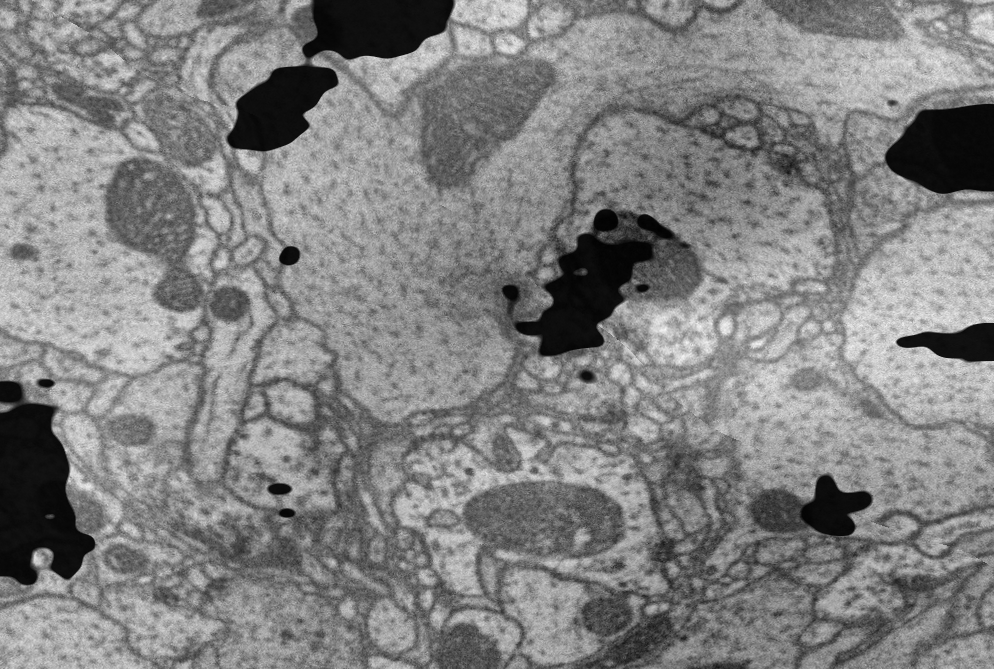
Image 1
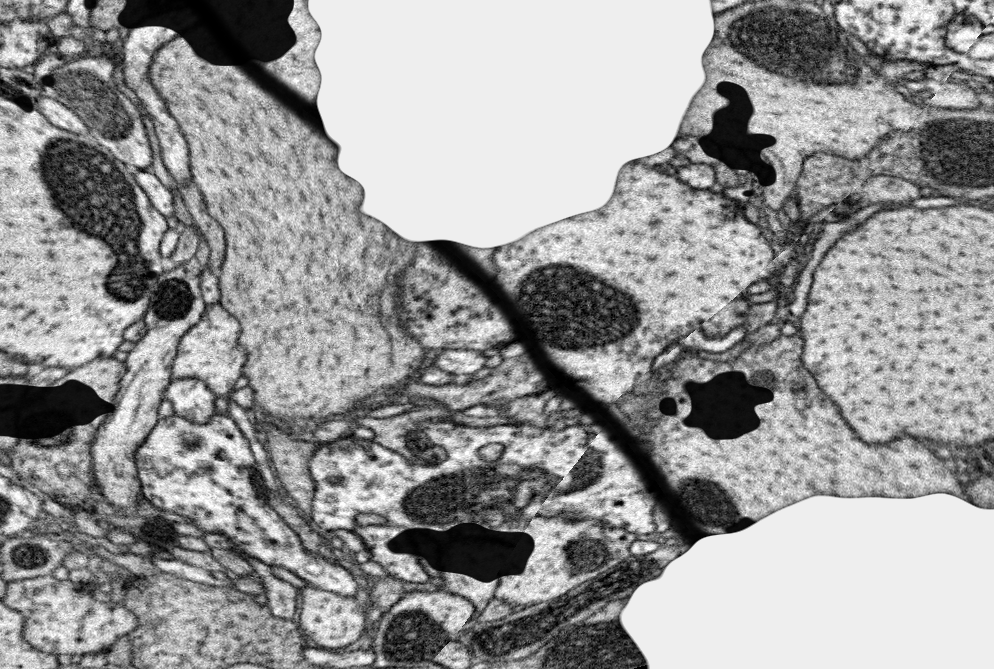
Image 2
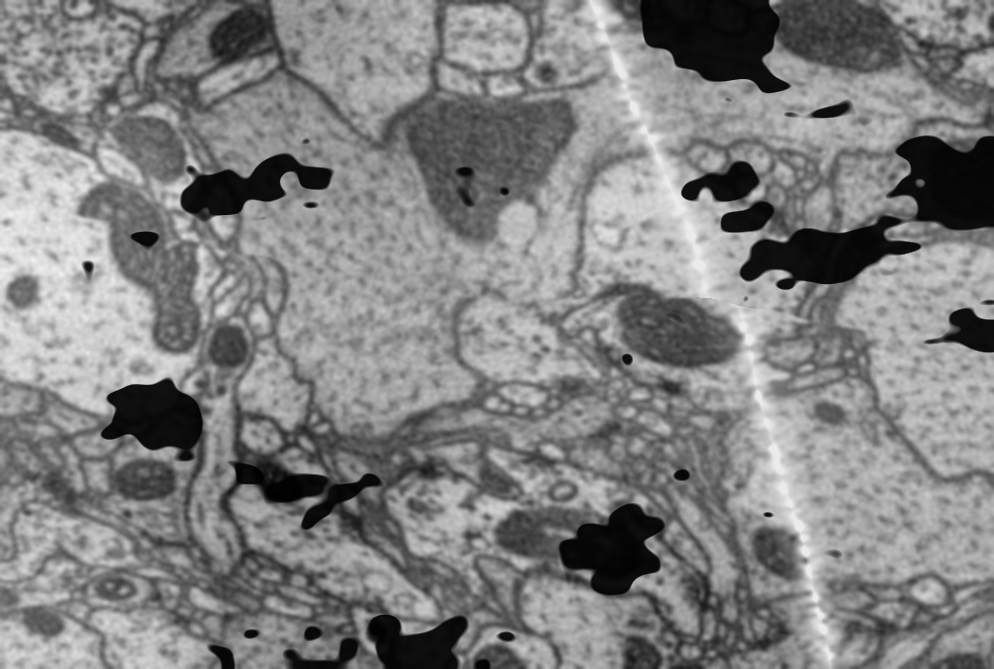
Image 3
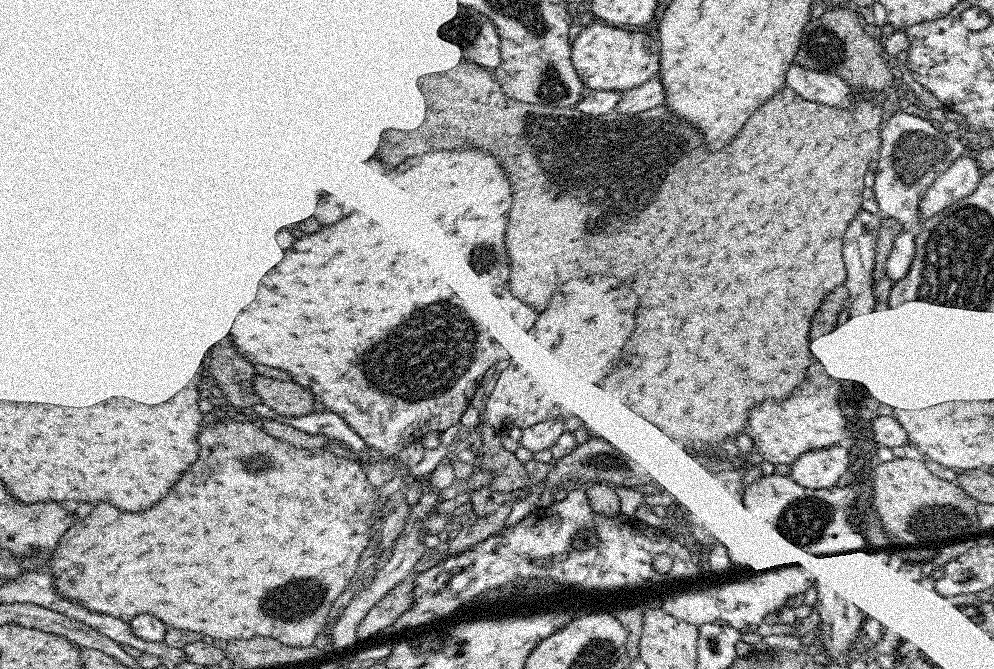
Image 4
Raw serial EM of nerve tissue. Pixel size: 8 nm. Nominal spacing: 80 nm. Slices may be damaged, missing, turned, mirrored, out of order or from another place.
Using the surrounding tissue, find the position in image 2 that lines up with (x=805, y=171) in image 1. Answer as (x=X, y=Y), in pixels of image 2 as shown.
(x=753, y=206)

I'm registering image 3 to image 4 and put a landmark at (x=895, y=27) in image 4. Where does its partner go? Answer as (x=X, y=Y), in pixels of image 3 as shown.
(x=162, y=14)

